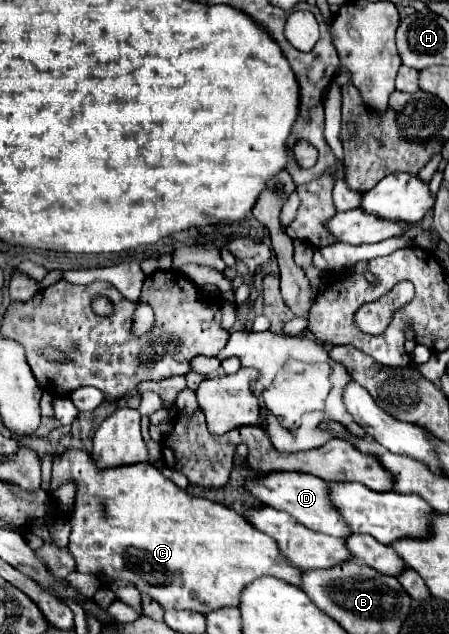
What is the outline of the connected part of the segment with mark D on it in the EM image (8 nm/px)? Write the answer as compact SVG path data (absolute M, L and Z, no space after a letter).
M272 472L268 476L262 478L254 478L246 482L246 490L256 496L258 500L262 500L264 504L288 512L290 516L294 516L300 524L304 524L310 530L328 534L328 536L336 536L336 538L348 538L354 532L348 528L348 524L344 524L344 518L340 516L340 512L336 512L336 506L330 500L330 490L328 490L328 482L320 480L318 476L308 476L302 472Z

